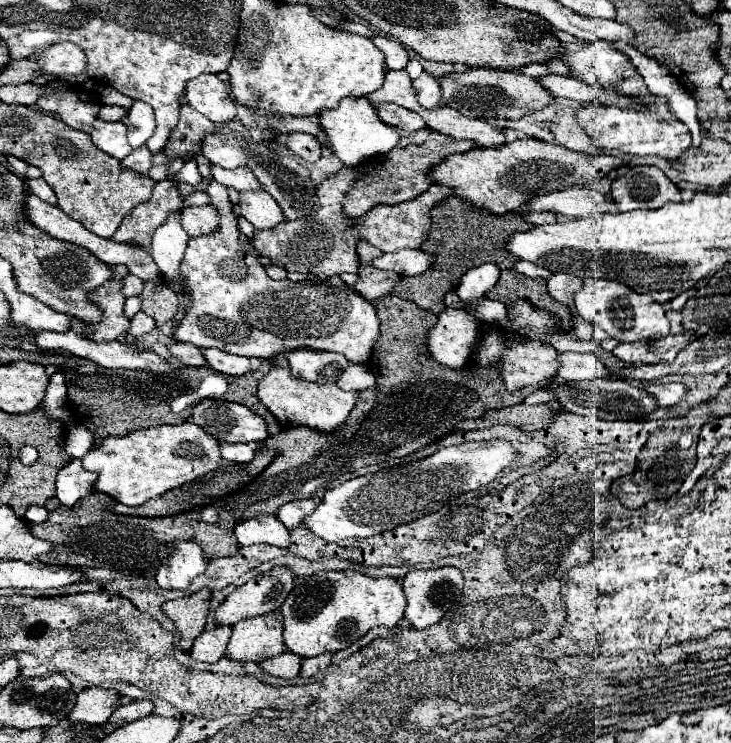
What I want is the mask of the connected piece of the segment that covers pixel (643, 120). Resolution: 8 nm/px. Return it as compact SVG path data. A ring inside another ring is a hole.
M646 94L636 96L632 102L644 106L646 110L622 110L618 106L604 106L598 102L588 102L586 106L576 110L578 124L586 130L586 134L594 140L598 148L604 150L620 150L632 156L660 156L660 158L680 158L690 148L690 130L678 116L668 108L668 100L662 96Z

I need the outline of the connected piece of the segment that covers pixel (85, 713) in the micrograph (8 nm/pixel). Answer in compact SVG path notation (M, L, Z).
M86 688L78 694L76 706L72 708L72 722L106 724L110 714L120 706L120 694L116 688Z

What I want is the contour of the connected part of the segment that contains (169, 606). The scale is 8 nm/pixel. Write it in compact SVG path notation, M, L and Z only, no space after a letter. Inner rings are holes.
M202 588L194 596L184 596L184 598L162 604L162 610L176 624L176 628L180 632L180 648L186 652L192 648L196 636L206 626L210 598L212 598L212 592L208 588Z

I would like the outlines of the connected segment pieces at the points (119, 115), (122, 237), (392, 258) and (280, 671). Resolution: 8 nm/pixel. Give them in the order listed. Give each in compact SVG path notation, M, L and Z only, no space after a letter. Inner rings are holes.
M102 106L98 116L106 122L118 122L126 116L126 108L122 108L122 106Z
M172 180L156 182L152 198L144 204L138 204L126 216L126 220L122 220L122 224L114 232L112 240L122 242L122 244L132 242L132 244L140 244L140 246L148 248L154 230L166 220L168 212L178 208L178 204L182 204L182 202L184 200L178 196L178 188L174 186Z
M398 250L394 254L384 254L380 258L374 258L372 264L380 270L394 270L400 276L416 276L430 268L434 262L434 256L422 252L422 250Z
M282 652L274 658L266 658L262 662L262 670L272 674L272 676L280 676L280 678L294 678L300 672L300 656L294 656L294 652Z

